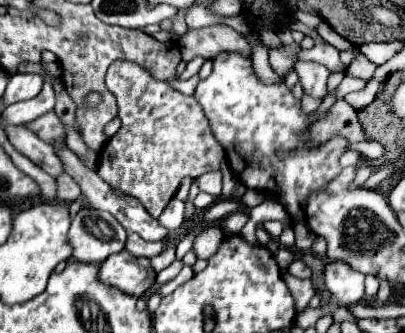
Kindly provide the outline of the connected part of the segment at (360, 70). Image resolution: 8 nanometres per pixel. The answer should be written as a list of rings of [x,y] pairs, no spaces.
[[[359,56],[355,62],[351,62],[351,66],[349,66],[349,70],[347,70],[347,74],[351,74],[351,76],[355,76],[355,78],[363,78],[363,80],[369,80],[373,74],[375,74],[375,70],[377,70],[379,66],[377,64],[373,64],[367,56]]]

